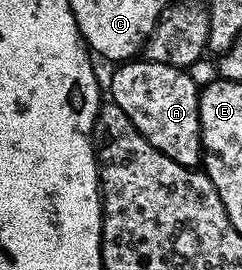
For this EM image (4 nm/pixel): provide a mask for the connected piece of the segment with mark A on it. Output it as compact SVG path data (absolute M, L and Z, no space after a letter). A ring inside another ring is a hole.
M144 58L121 62L114 68L117 69L109 80L109 88L107 84L108 95L109 92L113 95L110 96L112 103L117 104L119 110L127 114L127 118L131 118L135 130L139 130L139 134L143 134L143 138L147 138L147 142L151 142L155 150L167 154L167 158L179 162L179 166L197 168L203 160L199 126L199 84L189 77L190 73L175 66L167 66L163 62L151 62Z

